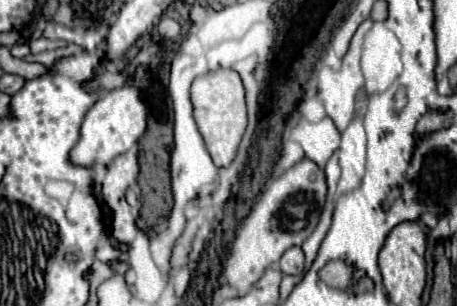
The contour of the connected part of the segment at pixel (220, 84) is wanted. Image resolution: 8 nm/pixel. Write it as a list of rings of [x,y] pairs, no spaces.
[[[218,69],[200,75],[192,83],[190,99],[192,99],[198,131],[204,137],[204,145],[214,165],[216,167],[230,165],[246,129],[246,101],[244,101],[244,87],[240,75],[230,69]]]

